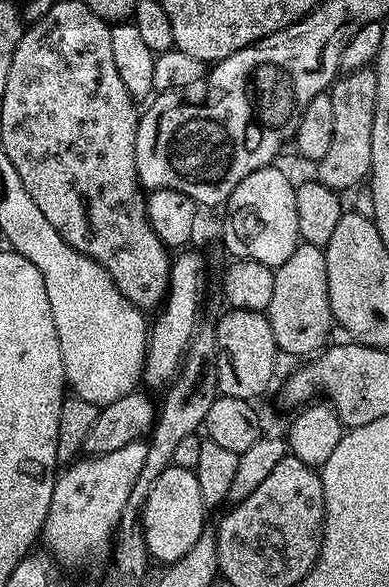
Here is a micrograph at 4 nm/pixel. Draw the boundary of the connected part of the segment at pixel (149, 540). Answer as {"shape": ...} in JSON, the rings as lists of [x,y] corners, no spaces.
{"shape":[[[170,465],[153,484],[142,510],[141,529],[148,555],[159,562],[167,562],[163,564],[182,562],[205,532],[203,509],[205,503],[195,471]]]}

